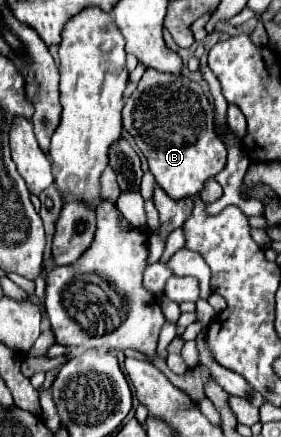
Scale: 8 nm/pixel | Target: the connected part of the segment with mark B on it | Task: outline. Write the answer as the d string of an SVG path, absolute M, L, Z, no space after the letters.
M147 69L123 107L123 127L133 135L137 147L149 161L157 185L171 199L195 197L205 181L225 169L227 151L219 141L213 123L213 105L199 83L183 75L157 73Z

